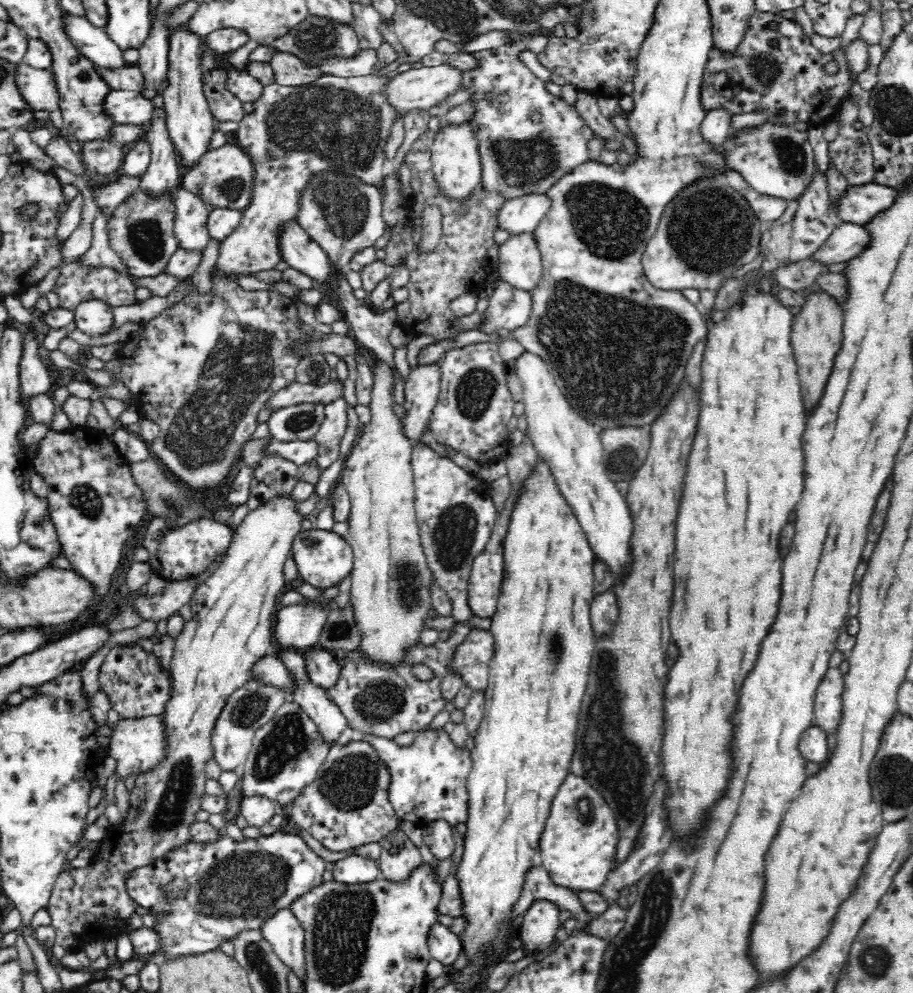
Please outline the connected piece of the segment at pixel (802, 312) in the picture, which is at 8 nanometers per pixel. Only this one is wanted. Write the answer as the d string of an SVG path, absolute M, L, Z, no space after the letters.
M825 292L806 296L805 306L796 312L794 338L792 339L793 354L797 363L801 382L802 400L806 412L812 412L827 389L836 356L838 356L843 340L843 309L836 300Z

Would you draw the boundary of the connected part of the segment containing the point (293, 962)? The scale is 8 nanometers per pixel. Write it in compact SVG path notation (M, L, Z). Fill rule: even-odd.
M280 908L274 912L272 916L268 916L262 924L260 930L266 941L273 948L273 951L282 959L287 966L291 966L298 976L304 970L304 929L300 927L300 923L289 908Z

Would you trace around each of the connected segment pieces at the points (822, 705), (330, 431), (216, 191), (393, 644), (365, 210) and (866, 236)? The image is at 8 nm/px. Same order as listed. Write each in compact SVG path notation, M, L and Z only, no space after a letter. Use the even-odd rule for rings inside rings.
M829 667L819 687L814 707L815 724L829 734L838 734L839 725L843 724L845 674L839 668Z
M344 400L334 401L325 406L326 420L314 438L319 444L319 455L312 462L320 474L338 460L340 441L348 428L345 411L347 407Z
M226 144L206 153L200 166L182 176L181 186L198 193L198 196L216 207L243 211L251 200L254 175L254 164L249 154L238 145Z
M369 354L372 364L372 386L370 388L370 423L364 424L362 436L352 448L344 462L339 481L346 486L351 498L348 543L353 550L351 602L356 613L356 621L364 633L360 647L375 658L394 659L410 643L419 642L419 634L424 629L424 618L432 608L429 582L434 580L427 566L423 551L415 509L415 486L412 459L414 444L407 434L403 412L395 399L398 372L391 360Z
M324 173L322 177L315 176L305 195L298 225L318 241L339 266L348 267L358 251L373 246L386 233L378 187L365 185L354 177Z
M839 222L827 244L815 254L826 264L849 262L861 252L871 248L873 234L866 225L852 222Z

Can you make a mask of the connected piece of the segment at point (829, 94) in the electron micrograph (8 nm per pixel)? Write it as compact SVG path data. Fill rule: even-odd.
M754 11L748 18L744 36L732 50L722 50L717 44L712 44L708 58L704 64L701 76L700 97L704 111L711 113L722 111L731 116L744 116L744 114L761 114L764 117L762 126L792 127L797 122L804 122L808 128L823 128L826 123L834 119L839 111L851 102L852 86L858 83L858 74L852 72L848 66L848 54L846 48L838 47L833 52L822 54L814 44L810 36L804 32L802 24L796 19L780 18L779 27L774 30L762 30L762 27L770 19L770 12ZM832 58L839 61L838 74L829 76L824 73L824 62ZM786 109L785 117L778 117L777 111Z

